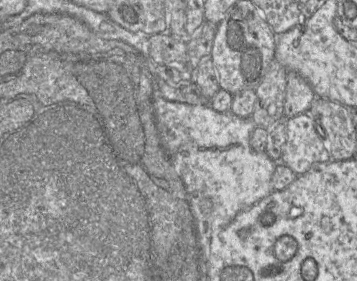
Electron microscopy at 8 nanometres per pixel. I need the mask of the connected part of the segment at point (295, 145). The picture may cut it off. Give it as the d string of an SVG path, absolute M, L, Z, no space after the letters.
M308 113L284 120L287 136L281 163L300 175L318 164L331 160L328 146L319 135L315 122Z

